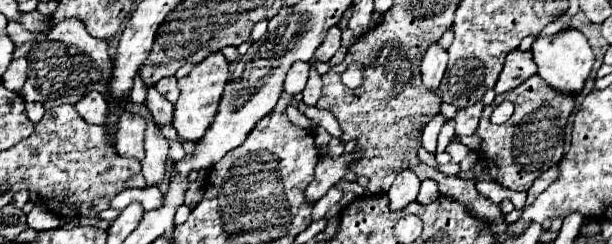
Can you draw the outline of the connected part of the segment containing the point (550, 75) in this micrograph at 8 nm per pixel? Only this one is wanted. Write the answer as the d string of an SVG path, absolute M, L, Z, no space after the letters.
M576 28L560 30L546 38L538 36L532 44L532 56L538 66L538 74L548 82L548 86L552 86L558 92L572 92L572 94L582 90L582 86L592 70L592 64L594 64L594 54L592 54L590 44L588 44L586 36Z

